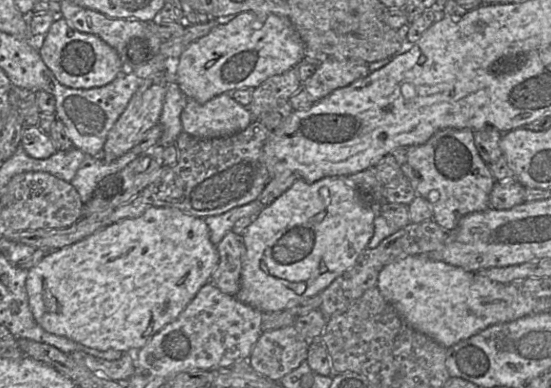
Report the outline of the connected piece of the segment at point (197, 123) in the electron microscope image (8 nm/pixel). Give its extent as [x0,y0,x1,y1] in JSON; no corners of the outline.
[181,93,253,139]

